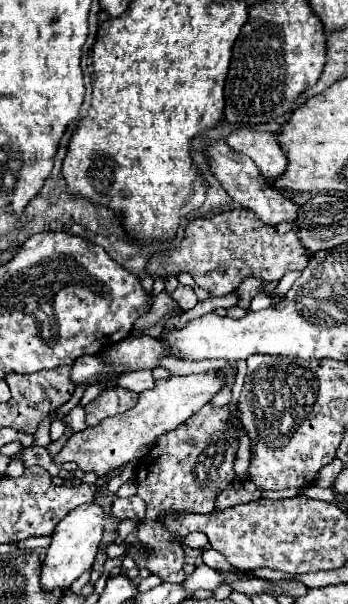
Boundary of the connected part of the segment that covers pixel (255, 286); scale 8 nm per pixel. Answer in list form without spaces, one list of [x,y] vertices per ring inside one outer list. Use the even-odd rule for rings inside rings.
[[[246,277],[246,279],[240,283],[240,289],[236,289],[238,307],[248,309],[252,297],[256,297],[256,295],[266,295],[262,287],[264,287],[264,283],[262,283],[258,277]]]

